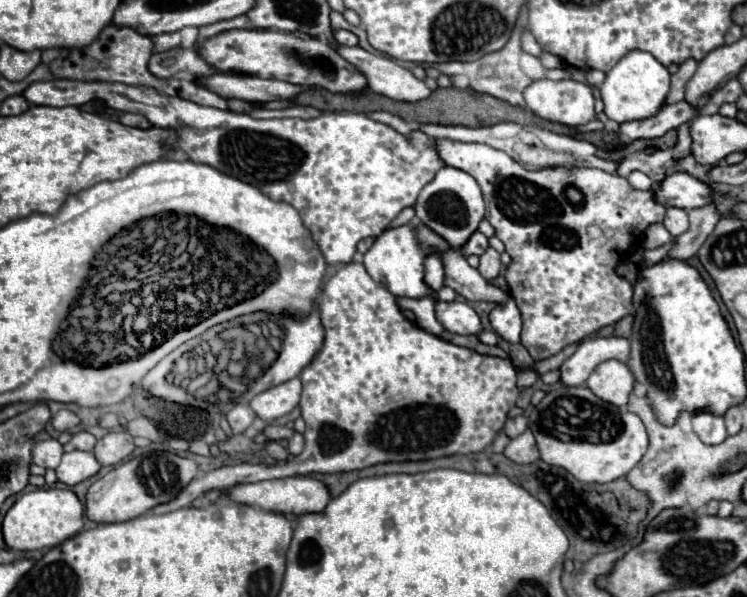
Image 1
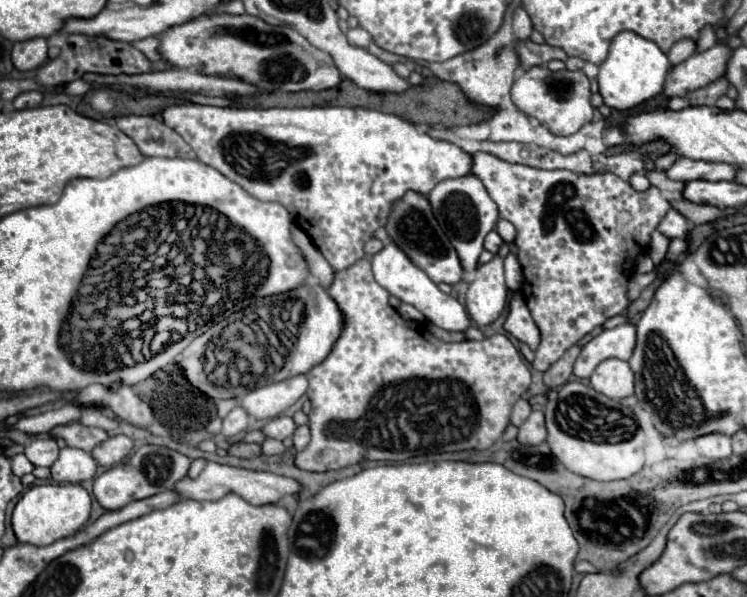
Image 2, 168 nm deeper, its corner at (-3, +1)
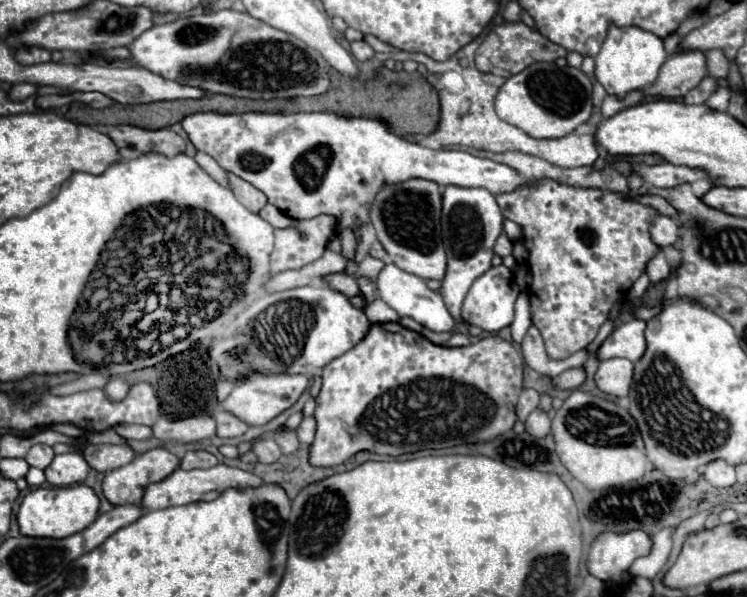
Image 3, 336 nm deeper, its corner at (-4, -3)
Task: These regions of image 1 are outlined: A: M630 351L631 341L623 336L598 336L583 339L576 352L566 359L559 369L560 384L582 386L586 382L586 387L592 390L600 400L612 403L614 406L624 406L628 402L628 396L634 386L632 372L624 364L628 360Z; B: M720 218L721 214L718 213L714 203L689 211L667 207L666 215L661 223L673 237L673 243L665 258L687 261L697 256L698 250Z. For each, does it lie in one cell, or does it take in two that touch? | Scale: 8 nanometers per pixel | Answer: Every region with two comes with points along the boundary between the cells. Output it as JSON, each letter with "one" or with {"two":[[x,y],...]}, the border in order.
{"A":{"two":[[623,362],[615,358],[602,361],[587,376],[586,381]]},"B":{"two":[[688,211],[687,228],[673,238]]}}

